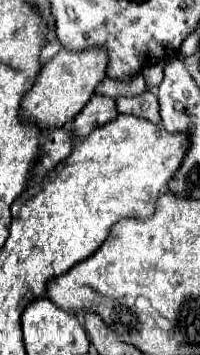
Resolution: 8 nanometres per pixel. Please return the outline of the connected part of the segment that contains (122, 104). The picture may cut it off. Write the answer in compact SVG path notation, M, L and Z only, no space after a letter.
M151 90L137 94L133 100L117 100L115 104L117 104L117 112L121 114L141 116L145 120L151 120L153 124L159 124L159 102L155 92Z

